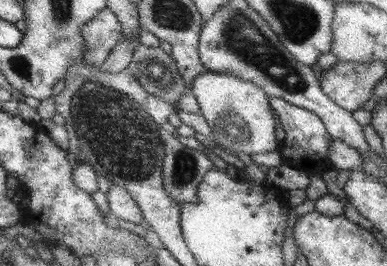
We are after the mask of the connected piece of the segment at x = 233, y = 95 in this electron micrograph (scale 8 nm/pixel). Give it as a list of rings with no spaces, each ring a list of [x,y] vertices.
[[[207,72],[191,82],[191,91],[198,98],[199,109],[211,127],[214,140],[233,152],[267,154],[277,150],[275,116],[269,108],[269,98],[261,86],[231,74]]]

